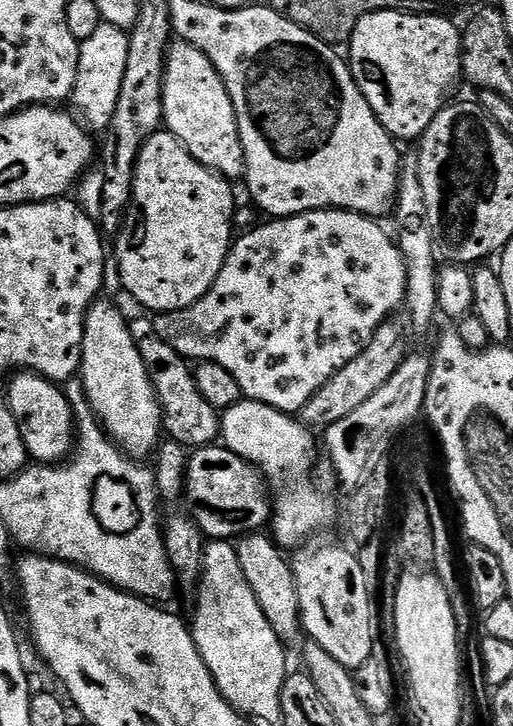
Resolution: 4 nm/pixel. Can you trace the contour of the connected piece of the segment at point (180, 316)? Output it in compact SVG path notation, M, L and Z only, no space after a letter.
M323 208L267 222L245 231L233 243L218 278L197 304L180 312L159 313L154 327L156 336L166 346L174 346L185 360L209 360L230 370L247 399L296 414L346 362L362 354L378 326L401 311L407 294L407 266L383 223L357 212Z

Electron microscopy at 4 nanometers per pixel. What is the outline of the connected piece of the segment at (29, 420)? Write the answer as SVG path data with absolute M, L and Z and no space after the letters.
M17 371L6 389L8 405L18 422L22 442L26 442L29 457L38 464L58 464L73 455L76 443L76 414L67 391L57 381L47 380L37 372Z

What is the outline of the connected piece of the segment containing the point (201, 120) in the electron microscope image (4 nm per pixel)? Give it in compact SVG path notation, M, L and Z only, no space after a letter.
M176 42L168 49L164 57L164 89L162 90L162 106L164 107L163 127L171 132L174 138L188 151L198 163L210 171L223 176L229 182L239 181L244 175L244 151L242 138L238 134L238 122L234 114L234 102L230 102L230 94L214 66L202 50L193 44Z

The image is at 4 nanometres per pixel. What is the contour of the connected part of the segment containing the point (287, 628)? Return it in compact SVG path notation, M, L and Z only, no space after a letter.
M268 534L241 536L235 541L234 547L238 554L238 566L242 566L242 574L246 574L246 582L250 590L254 590L254 598L258 598L262 614L266 614L266 622L270 622L270 630L274 630L274 634L278 634L278 638L286 646L296 643L299 645L302 640L302 625L298 586L289 557L284 557L287 556L285 549L276 545L275 540Z

